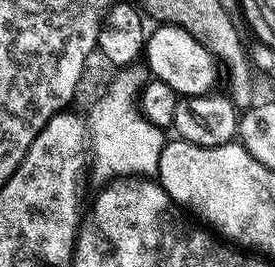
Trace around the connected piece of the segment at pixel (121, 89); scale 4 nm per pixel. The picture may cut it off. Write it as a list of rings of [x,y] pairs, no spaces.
[[[134,63],[116,70],[113,82],[87,114],[87,145],[91,150],[91,169],[106,173],[109,179],[137,179],[157,172],[159,155],[167,137],[157,125],[152,125],[141,112],[139,98],[147,80],[144,64]]]

